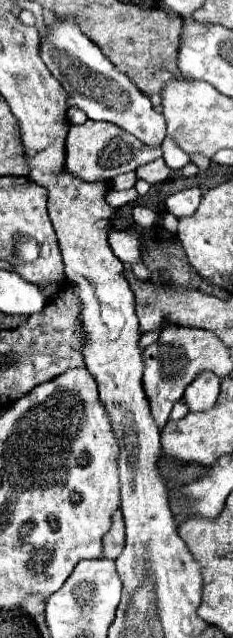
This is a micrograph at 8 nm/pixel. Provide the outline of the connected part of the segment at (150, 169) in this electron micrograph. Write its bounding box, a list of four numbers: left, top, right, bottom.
[135,160,175,184]

